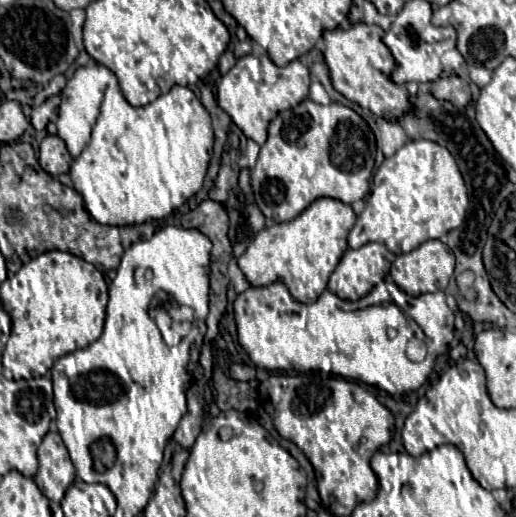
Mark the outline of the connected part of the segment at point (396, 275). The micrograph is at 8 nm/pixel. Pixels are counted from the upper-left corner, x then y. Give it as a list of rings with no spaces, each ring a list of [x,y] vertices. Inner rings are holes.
[[[425,241],[417,249],[397,255],[391,279],[409,295],[445,291],[455,267],[455,255],[441,241]]]

